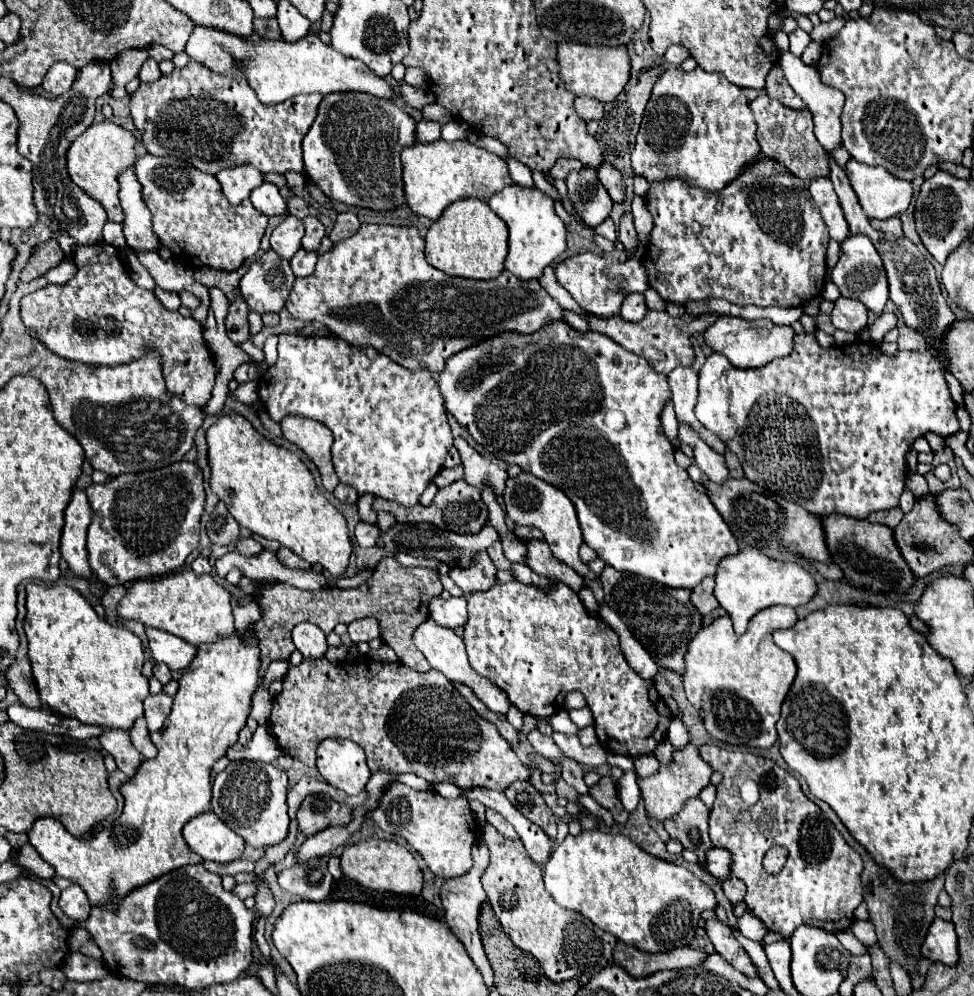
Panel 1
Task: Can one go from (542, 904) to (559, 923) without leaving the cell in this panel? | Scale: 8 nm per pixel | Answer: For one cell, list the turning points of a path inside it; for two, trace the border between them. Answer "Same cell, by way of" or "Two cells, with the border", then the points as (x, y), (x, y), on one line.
Same cell, by way of (549, 918)

